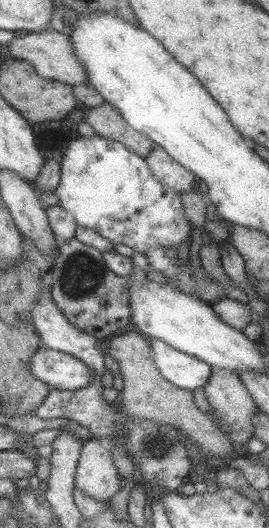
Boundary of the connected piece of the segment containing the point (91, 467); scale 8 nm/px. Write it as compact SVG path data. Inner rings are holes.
M96 438L86 439L75 468L76 488L103 503L121 489L122 480L107 445Z

